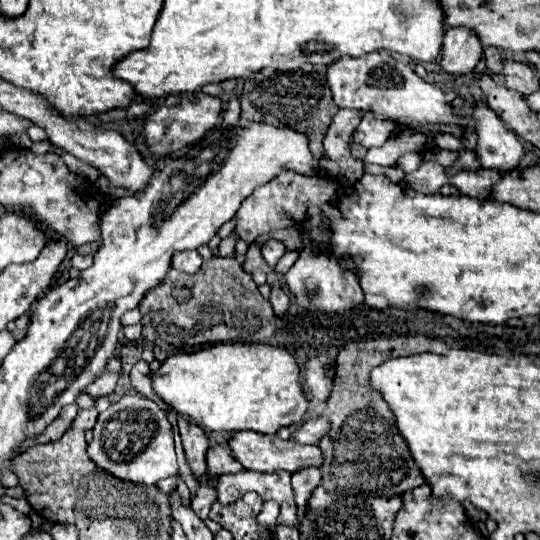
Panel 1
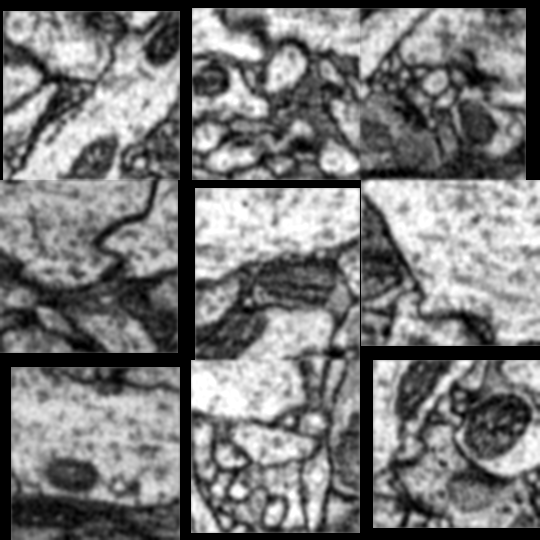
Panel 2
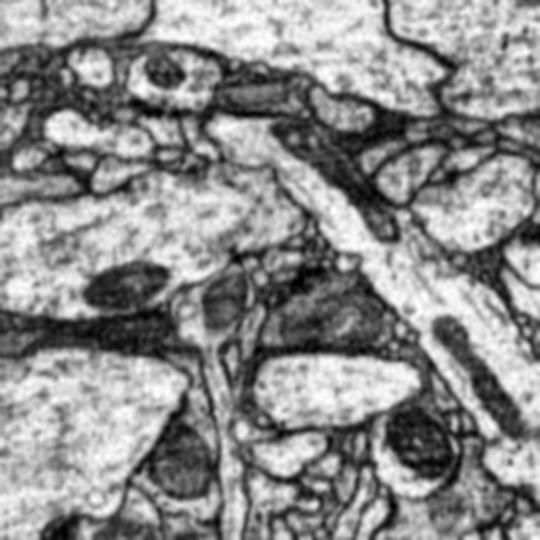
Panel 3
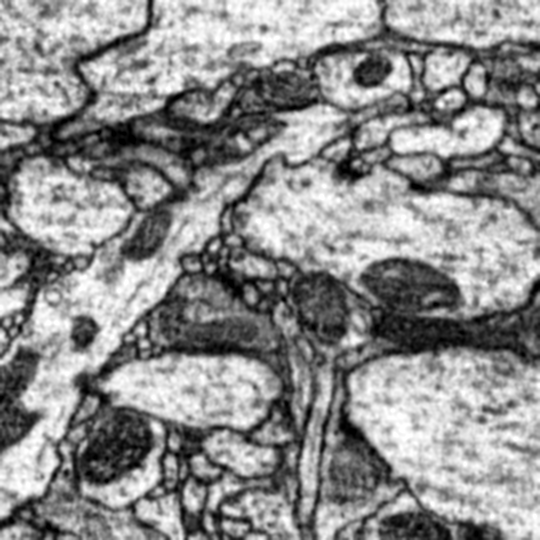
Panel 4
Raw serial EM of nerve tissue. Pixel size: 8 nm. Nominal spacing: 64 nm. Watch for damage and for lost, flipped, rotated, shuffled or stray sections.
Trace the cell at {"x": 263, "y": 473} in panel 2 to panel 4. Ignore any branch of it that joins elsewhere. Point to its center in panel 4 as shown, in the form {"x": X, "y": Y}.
{"x": 274, "y": 512}

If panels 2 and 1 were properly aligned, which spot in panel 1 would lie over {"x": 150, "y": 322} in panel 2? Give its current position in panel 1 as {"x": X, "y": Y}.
{"x": 152, "y": 150}

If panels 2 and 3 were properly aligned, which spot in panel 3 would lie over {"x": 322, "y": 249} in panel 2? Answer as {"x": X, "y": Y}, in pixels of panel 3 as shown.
{"x": 232, "y": 61}

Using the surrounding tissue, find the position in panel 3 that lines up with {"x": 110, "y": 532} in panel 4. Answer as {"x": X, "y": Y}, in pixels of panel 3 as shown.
{"x": 429, "y": 532}

